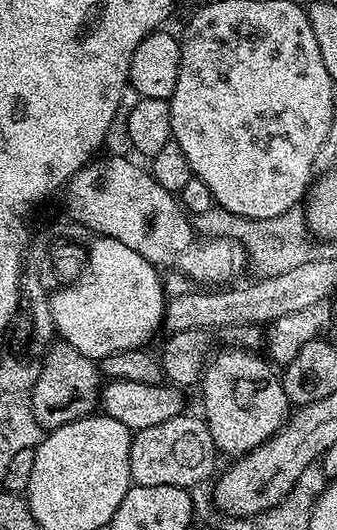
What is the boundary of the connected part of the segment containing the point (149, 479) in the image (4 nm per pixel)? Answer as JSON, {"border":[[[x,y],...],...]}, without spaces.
{"border":[[[183,412],[172,420],[164,420],[164,424],[156,424],[156,428],[137,431],[131,437],[130,481],[135,486],[168,484],[191,488],[215,473],[214,458],[214,441],[205,421],[201,417],[193,418],[189,412]]]}

